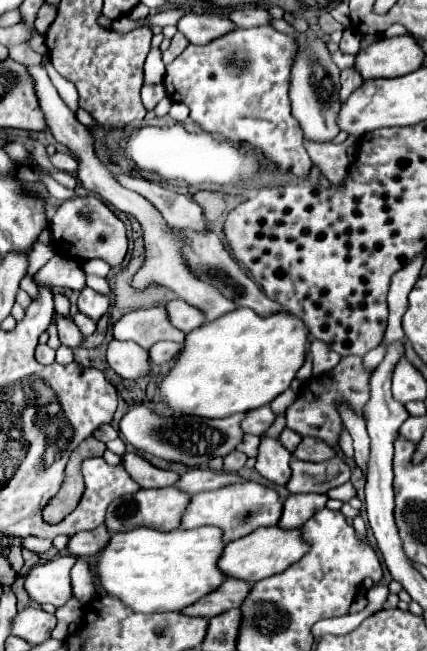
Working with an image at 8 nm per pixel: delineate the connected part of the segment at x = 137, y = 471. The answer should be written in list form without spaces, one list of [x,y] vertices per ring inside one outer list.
[[[126,452],[122,456],[122,466],[126,468],[126,472],[132,476],[132,480],[136,480],[136,484],[140,488],[162,488],[162,486],[172,486],[178,480],[176,472],[170,470],[160,470],[156,466],[152,466],[148,460],[140,458],[138,454],[130,454]]]

